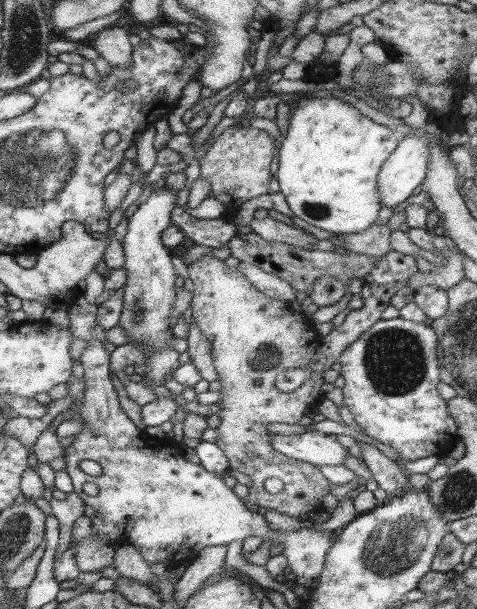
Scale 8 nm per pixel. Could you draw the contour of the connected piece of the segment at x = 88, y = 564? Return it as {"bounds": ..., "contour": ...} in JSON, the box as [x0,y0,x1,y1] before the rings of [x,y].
{"bounds":[76,540,116,572],"contour":[[[84,540],[78,546],[76,562],[82,572],[98,572],[102,568],[112,566],[116,546],[106,546],[100,540]]]}

